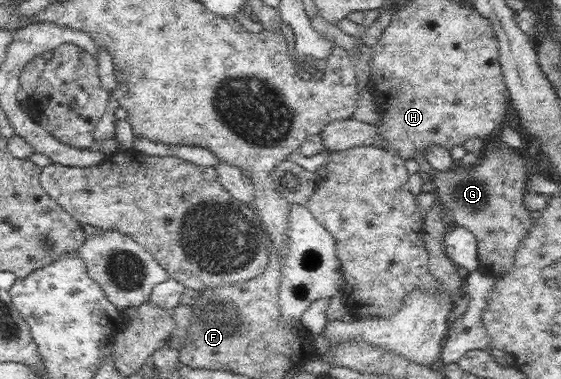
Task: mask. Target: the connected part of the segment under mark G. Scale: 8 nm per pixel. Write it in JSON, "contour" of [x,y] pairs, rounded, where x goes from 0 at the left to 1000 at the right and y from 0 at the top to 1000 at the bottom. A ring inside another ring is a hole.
{"contour":[[[884,351],[866,369],[848,435],[813,430],[799,451],[759,462],[759,475],[775,488],[781,538],[790,551],[800,551],[815,594],[847,617],[854,718],[881,728],[911,718],[918,665],[954,591],[954,575],[932,536],[943,459],[934,396],[904,383],[891,351]]]}

